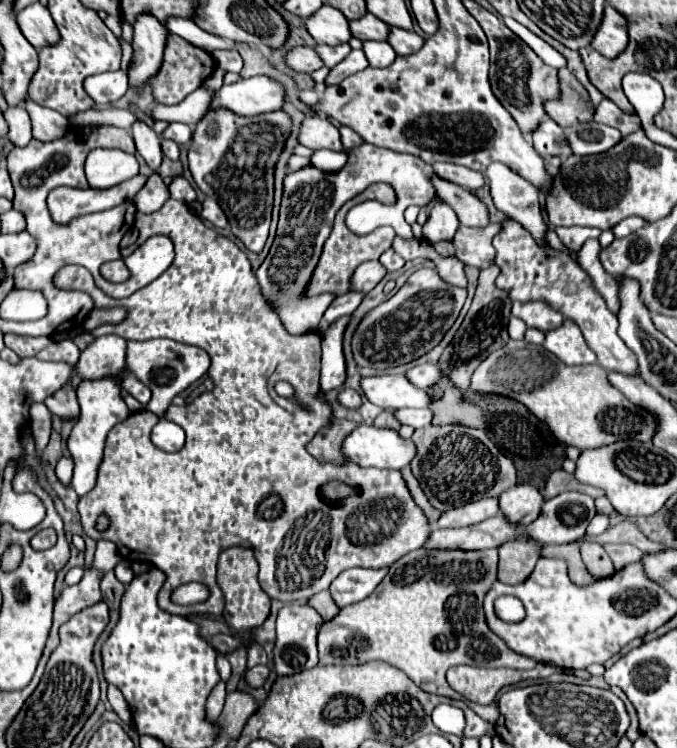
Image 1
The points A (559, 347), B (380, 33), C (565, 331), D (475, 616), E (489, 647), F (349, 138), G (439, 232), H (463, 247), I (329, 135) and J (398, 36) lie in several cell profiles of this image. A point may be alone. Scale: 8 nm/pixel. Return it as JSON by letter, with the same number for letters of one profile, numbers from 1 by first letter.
{"A":1,"B":2,"C":1,"D":3,"E":3,"F":4,"G":5,"H":6,"I":7,"J":8}

